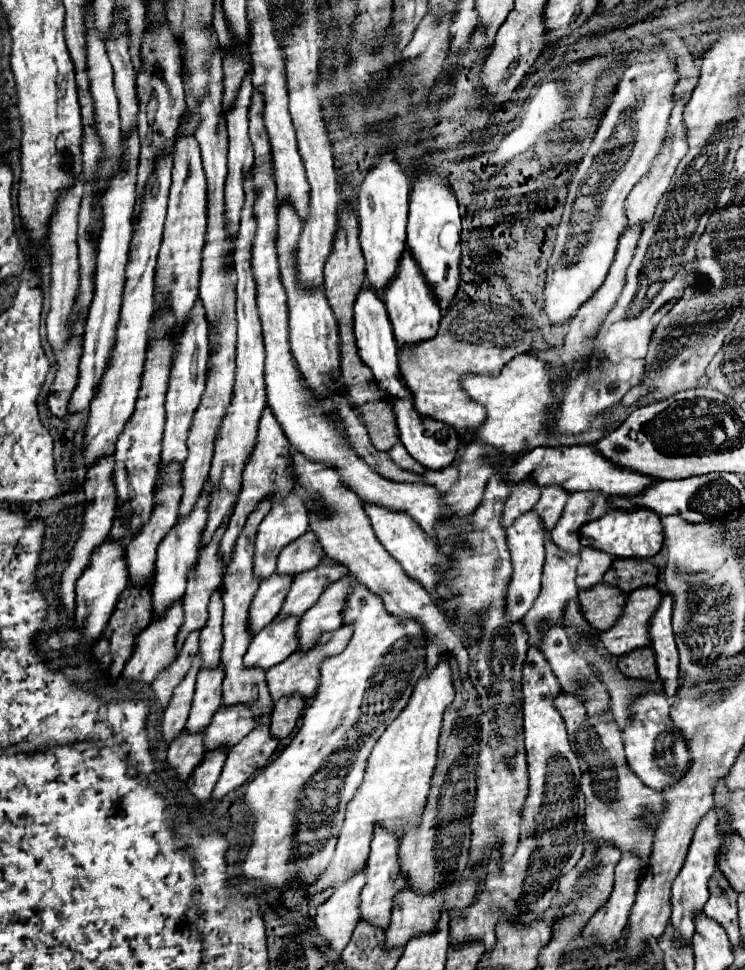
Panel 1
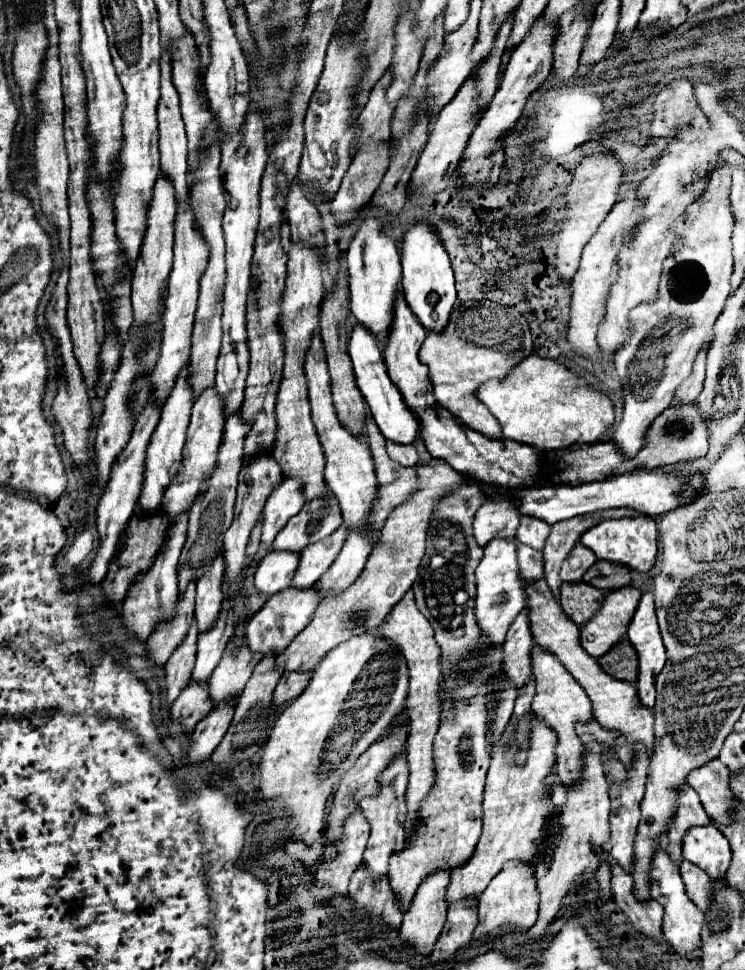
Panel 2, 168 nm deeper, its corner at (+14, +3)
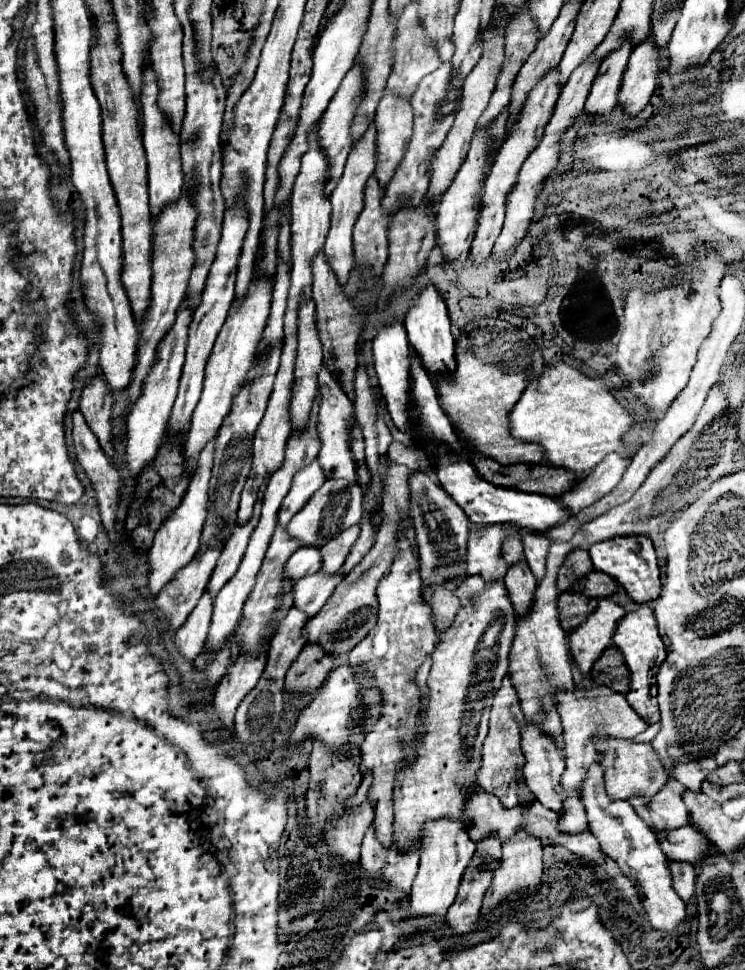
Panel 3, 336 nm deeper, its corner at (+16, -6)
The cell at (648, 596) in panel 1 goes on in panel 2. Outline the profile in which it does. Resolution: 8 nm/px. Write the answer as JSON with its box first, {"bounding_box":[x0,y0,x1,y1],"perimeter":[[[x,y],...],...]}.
{"bounding_box":[580,585,640,657],"perimeter":[[[630,585],[606,593],[602,609],[580,629],[580,643],[592,657],[602,657],[626,635],[640,597],[640,589]]]}

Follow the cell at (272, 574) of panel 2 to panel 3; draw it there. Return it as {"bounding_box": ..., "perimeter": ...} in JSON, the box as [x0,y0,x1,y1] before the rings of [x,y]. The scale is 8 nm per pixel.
{"bounding_box":[284,546,320,580],"perimeter":[[[316,546],[298,548],[284,566],[284,574],[290,580],[300,580],[318,570],[320,570],[320,548],[316,548]]]}

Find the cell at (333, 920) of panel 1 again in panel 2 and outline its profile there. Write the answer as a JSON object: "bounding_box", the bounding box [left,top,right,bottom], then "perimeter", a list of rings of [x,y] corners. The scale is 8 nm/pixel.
{"bounding_box":[314,809,370,897],"perimeter":[[[356,809],[344,823],[344,837],[340,839],[336,859],[328,867],[318,869],[314,885],[328,887],[336,891],[340,897],[346,897],[350,877],[362,865],[362,853],[366,849],[368,833],[370,827],[366,819],[360,815],[360,809]]]}

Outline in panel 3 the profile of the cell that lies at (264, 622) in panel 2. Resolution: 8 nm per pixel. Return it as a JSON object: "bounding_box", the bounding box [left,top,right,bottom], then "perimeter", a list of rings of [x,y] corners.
{"bounding_box":[292,574,344,616],"perimeter":[[[312,574],[308,578],[300,578],[300,582],[294,584],[292,596],[294,596],[294,606],[306,612],[308,616],[314,616],[324,602],[332,596],[332,590],[338,586],[344,574]]]}

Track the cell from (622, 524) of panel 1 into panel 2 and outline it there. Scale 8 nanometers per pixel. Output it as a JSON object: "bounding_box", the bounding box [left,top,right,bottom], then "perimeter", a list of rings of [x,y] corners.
{"bounding_box":[580,515,658,573],"perimeter":[[[638,515],[638,517],[622,517],[622,519],[600,521],[598,525],[590,527],[588,531],[582,533],[580,543],[586,545],[588,549],[592,549],[598,559],[622,563],[622,565],[628,565],[630,569],[646,573],[654,565],[654,559],[656,559],[656,551],[658,551],[656,539],[658,539],[656,521],[652,517]]]}

